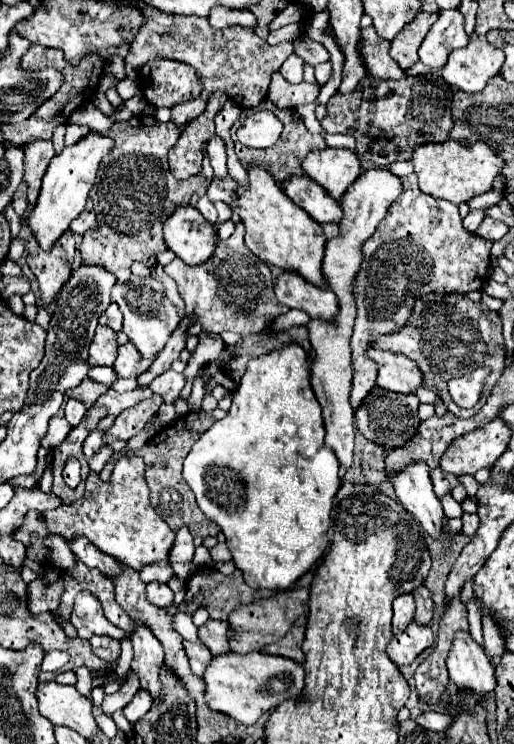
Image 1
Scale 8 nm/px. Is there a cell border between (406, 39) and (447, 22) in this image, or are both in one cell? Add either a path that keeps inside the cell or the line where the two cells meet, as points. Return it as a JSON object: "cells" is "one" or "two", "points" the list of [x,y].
{"cells":"two","points":[[420,62],[419,48],[427,32],[437,21],[438,13]]}

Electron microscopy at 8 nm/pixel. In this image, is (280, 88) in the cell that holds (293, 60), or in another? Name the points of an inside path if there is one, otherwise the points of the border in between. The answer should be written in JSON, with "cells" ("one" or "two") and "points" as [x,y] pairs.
{"cells":"two","points":[[279,71],[289,82],[299,83],[303,81]]}

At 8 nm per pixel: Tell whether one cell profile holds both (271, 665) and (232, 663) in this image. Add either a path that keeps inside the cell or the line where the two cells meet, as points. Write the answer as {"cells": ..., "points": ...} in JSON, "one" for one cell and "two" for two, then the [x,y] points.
{"cells":"one","points":[[252,666]]}

